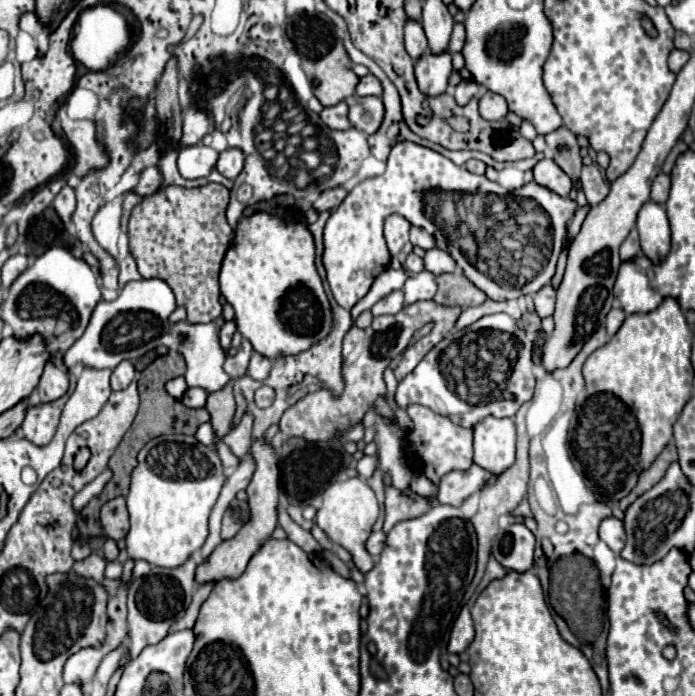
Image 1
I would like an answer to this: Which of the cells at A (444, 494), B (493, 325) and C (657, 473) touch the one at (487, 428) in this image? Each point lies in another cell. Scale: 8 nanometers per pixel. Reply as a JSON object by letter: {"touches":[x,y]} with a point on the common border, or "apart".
{"A":{"touches":[483,469]},"B":{"touches":[492,416]},"C":"apart"}

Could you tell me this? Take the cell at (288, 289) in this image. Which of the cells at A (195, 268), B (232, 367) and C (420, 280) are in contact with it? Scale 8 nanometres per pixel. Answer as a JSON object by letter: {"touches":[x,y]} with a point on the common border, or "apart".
{"A":{"touches":[222,261]},"B":{"touches":[250,343]},"C":"apart"}

